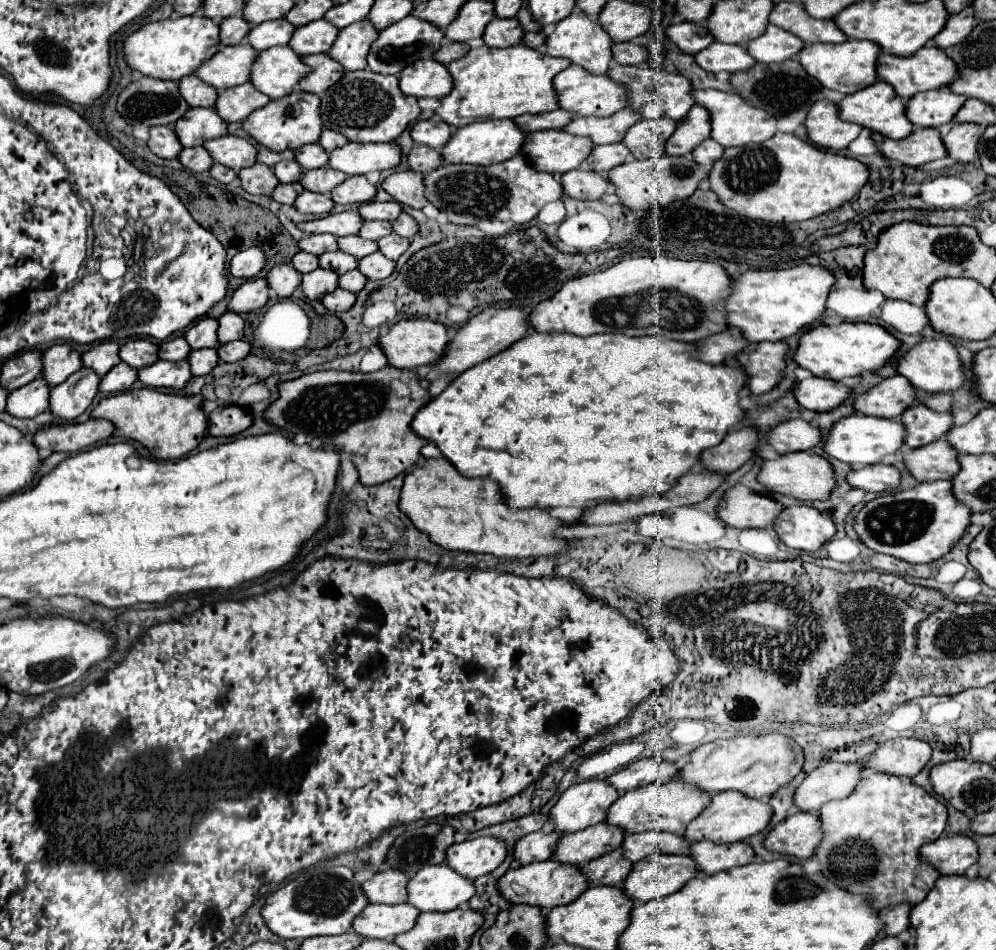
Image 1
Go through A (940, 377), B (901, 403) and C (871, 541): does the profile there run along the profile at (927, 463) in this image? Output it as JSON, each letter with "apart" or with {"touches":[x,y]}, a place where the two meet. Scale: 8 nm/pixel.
{"A":"apart","B":"apart","C":{"touches":[935,480]}}

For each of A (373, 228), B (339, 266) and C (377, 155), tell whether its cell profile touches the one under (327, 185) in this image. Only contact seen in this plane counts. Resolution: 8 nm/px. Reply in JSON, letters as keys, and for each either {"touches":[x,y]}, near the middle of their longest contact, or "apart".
{"A":"apart","B":"apart","C":{"touches":[338,170]}}

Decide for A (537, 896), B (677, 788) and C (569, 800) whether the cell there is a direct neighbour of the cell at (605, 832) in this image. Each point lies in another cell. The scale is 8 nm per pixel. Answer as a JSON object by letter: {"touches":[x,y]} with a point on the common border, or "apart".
{"A":{"touches":[567,862]},"B":{"touches":[616,825]},"C":{"touches":[585,828]}}

